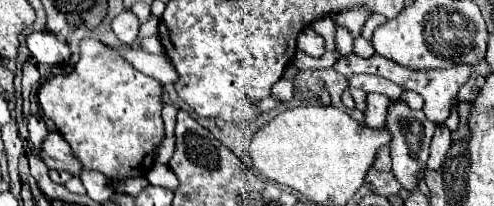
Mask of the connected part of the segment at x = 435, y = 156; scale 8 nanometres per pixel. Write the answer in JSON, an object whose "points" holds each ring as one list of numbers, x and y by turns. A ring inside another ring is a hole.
{"points":[[440,124,432,136,432,142,430,142,430,158,428,158,428,168,430,170,438,170,442,160,444,160,444,154,448,152,450,148,450,142,452,142,452,132,448,126]]}

